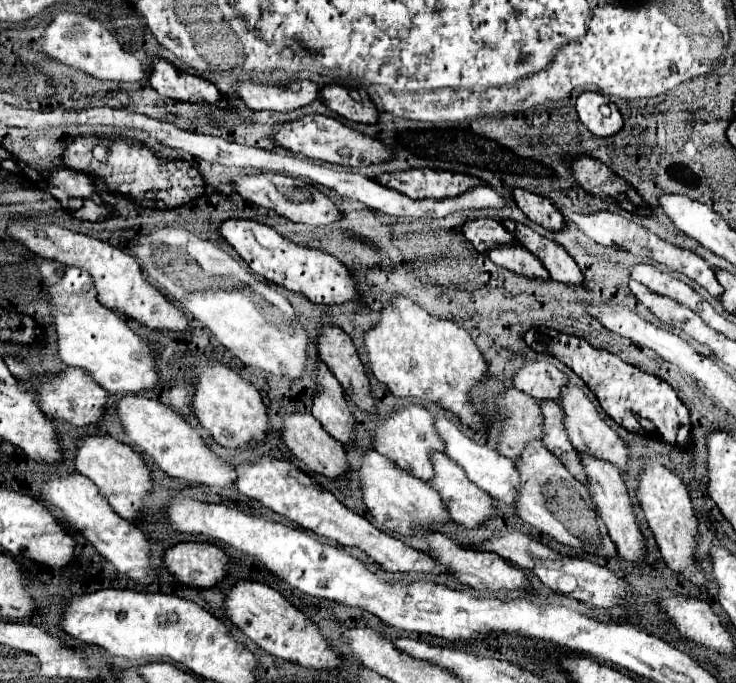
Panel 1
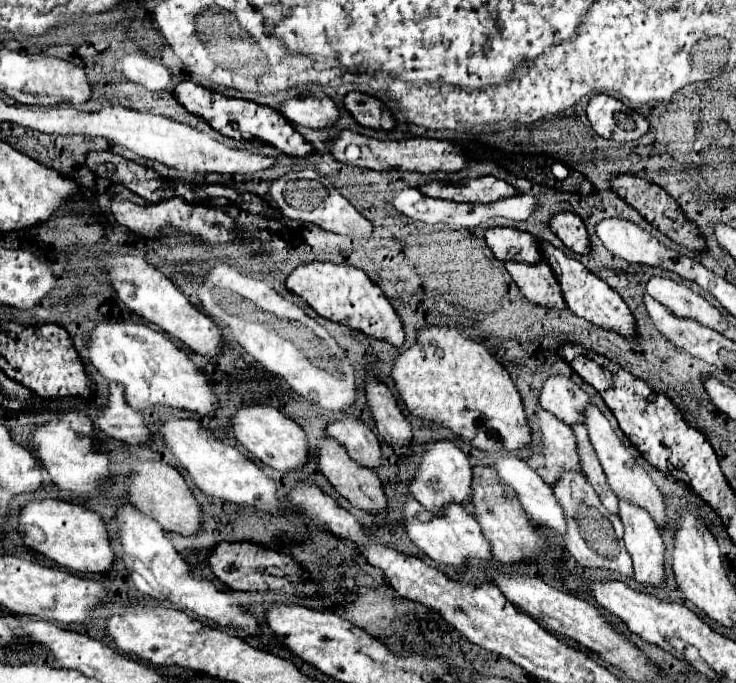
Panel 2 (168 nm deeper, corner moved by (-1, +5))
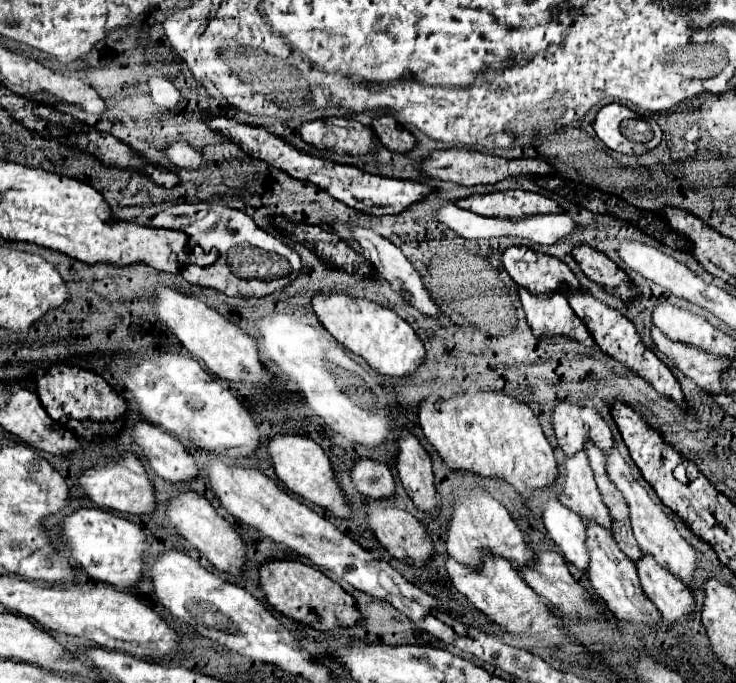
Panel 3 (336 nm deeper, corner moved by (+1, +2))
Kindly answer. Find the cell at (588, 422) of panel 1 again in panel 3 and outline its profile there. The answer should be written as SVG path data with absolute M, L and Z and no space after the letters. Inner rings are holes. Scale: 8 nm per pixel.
M611 449L611 453L605 457L607 459L607 473L611 477L611 481L617 485L617 489L621 489L623 497L629 503L629 511L631 511L631 525L633 525L633 535L639 543L639 547L653 555L655 561L659 565L663 565L667 571L671 571L673 575L677 575L687 587L693 587L695 583L695 569L697 569L697 551L679 535L679 531L675 529L675 523L661 511L661 507L649 497L649 493L643 489L641 483L637 483L631 477L631 471L627 467L627 463L623 461L623 457L619 455L617 449Z

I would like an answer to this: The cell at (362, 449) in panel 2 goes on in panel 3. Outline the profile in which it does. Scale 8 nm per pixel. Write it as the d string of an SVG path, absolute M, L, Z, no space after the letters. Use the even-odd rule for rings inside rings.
M359 459L351 471L351 479L359 493L379 499L389 499L395 493L395 481L393 473L385 463L371 461L371 459Z

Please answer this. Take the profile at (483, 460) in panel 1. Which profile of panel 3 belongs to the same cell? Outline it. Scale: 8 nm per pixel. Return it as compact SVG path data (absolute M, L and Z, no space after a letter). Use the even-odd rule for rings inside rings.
M551 499L545 503L543 523L549 537L559 547L559 553L585 575L589 569L589 551L585 545L587 525L581 521L581 517L565 509L565 505L559 501Z

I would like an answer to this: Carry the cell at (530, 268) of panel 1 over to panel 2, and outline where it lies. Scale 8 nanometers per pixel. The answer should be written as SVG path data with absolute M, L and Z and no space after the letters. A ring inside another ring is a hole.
M505 262L507 272L519 286L521 294L529 298L533 304L543 304L549 308L565 308L559 282L555 274L551 274L551 268L547 262L537 264L525 264L525 262Z

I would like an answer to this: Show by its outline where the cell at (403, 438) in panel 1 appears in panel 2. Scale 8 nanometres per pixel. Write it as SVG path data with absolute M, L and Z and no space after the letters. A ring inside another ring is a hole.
M449 438L427 440L421 444L421 460L417 464L417 472L409 480L409 492L431 510L439 512L443 502L467 502L471 498L471 464L467 456L457 448L457 444Z

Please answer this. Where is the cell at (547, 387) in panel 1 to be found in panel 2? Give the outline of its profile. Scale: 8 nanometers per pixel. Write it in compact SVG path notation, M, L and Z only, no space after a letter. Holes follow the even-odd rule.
M563 374L549 376L539 392L539 404L569 426L583 422L583 406L587 406L587 402L591 402L589 396Z

